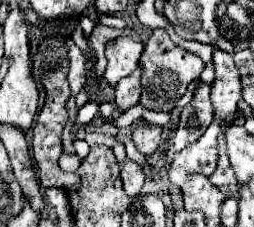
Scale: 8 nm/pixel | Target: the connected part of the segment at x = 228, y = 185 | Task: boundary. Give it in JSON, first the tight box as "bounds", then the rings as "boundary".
{"bounds":[209,133,237,195],"boundary":[[[221,133],[221,141],[219,141],[219,161],[217,161],[217,169],[209,177],[209,181],[215,187],[219,187],[225,195],[237,193],[237,179],[235,179],[233,171],[229,169],[229,161],[225,157],[225,139],[223,139],[223,133]]]}

